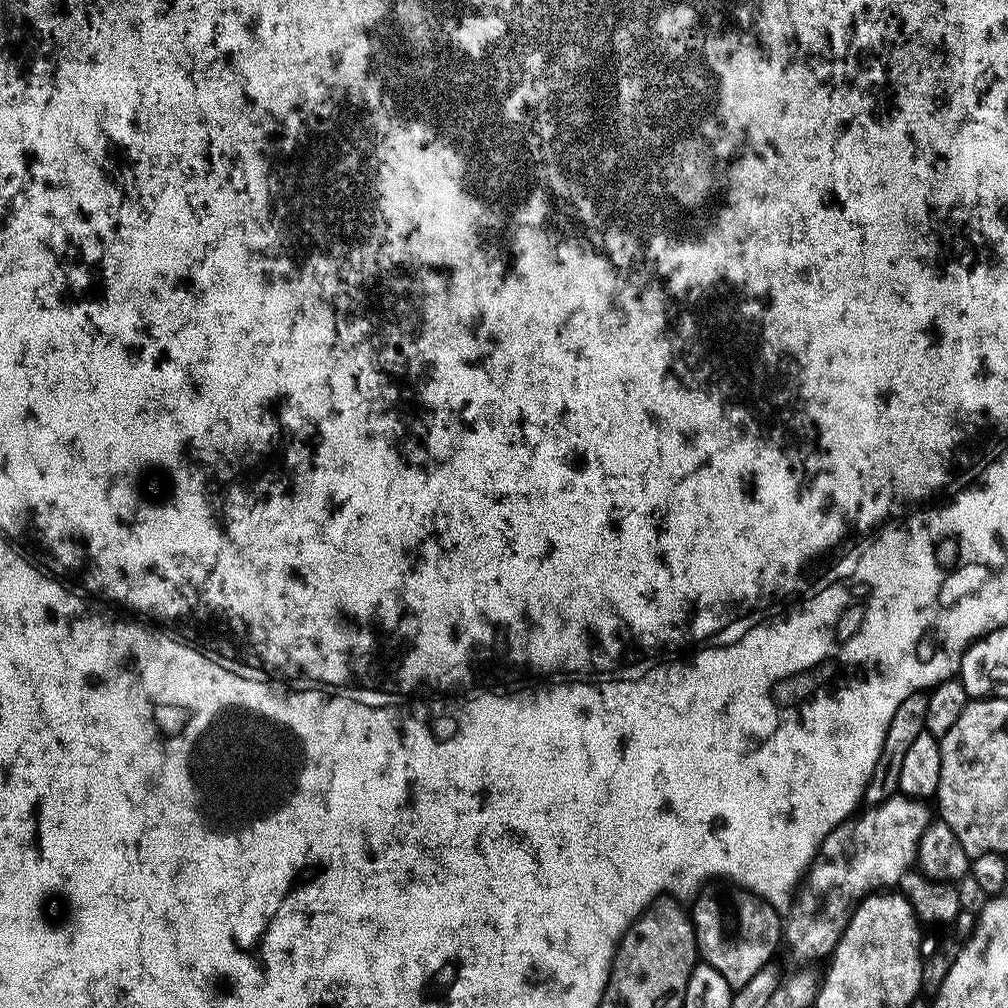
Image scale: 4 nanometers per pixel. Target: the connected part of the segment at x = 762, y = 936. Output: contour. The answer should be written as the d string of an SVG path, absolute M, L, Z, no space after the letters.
M704 886L695 893L694 901L696 900L696 905L690 908L690 915L692 918L692 928L696 932L696 947L698 949L698 956L703 963L714 966L714 970L718 970L718 974L722 974L722 978L726 978L726 982L730 985L732 989L738 989L745 986L746 982L749 982L750 978L754 977L758 971L763 968L769 967L770 959L772 955L776 952L776 944L778 948L778 941L782 936L782 916L781 913L777 912L774 906L770 906L761 896L755 896L753 892L749 892L739 886L728 886L732 888L708 888L712 886Z

